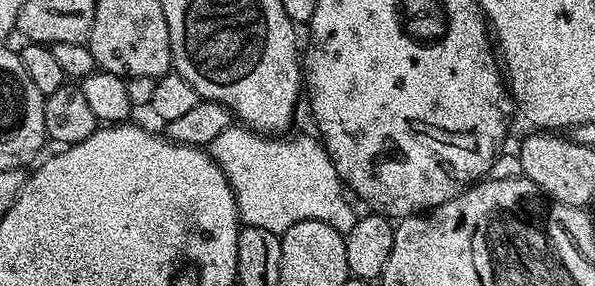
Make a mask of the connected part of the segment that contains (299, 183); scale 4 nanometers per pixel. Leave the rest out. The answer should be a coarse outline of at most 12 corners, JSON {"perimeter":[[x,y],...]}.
{"perimeter":[[244,124],[207,148],[245,226],[341,234],[359,214],[325,147]]}

